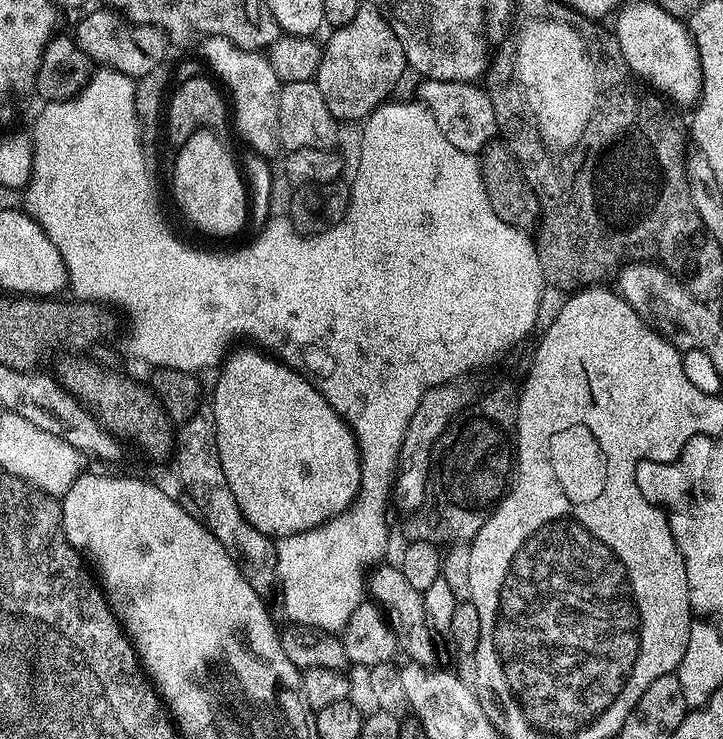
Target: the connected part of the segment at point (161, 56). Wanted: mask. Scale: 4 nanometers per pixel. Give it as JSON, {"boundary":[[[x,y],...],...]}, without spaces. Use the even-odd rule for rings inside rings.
{"boundary":[[[104,6],[97,12],[87,12],[83,13],[85,16],[76,24],[74,39],[78,47],[92,59],[93,65],[137,78],[149,73],[169,55],[169,41],[159,28],[149,24],[133,24],[131,20],[124,19],[119,12]]]}

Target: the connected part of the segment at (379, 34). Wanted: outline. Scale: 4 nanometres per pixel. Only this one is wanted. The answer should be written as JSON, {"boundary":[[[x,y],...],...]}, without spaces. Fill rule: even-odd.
{"boundary":[[[372,2],[358,6],[354,22],[335,29],[331,35],[320,54],[320,65],[314,77],[316,85],[337,121],[363,121],[391,97],[388,95],[406,73],[408,60],[404,57],[402,42],[398,42],[392,25]]]}

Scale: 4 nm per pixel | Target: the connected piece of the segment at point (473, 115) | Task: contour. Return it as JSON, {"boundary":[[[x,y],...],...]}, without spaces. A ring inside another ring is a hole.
{"boundary":[[[424,80],[421,85],[419,103],[435,114],[438,130],[442,130],[442,134],[446,134],[446,138],[450,138],[450,143],[458,146],[458,150],[479,154],[485,146],[493,143],[498,131],[492,97],[479,83]]]}

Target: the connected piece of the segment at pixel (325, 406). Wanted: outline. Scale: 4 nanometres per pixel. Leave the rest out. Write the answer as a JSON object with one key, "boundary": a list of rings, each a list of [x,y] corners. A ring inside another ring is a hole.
{"boundary":[[[233,351],[223,361],[222,367],[219,369],[220,377],[216,380],[216,389],[213,392],[211,389],[210,392],[210,404],[212,400],[210,419],[216,430],[218,458],[222,462],[222,470],[226,470],[226,482],[230,482],[230,490],[234,490],[234,498],[238,502],[242,514],[250,522],[250,526],[254,526],[254,530],[262,530],[262,534],[273,538],[293,536],[326,523],[330,517],[344,512],[352,504],[356,491],[360,488],[360,451],[356,449],[356,436],[348,429],[348,423],[332,409],[330,402],[326,402],[326,398],[309,382],[307,376],[295,372],[293,368],[280,363],[279,360],[263,351],[251,351]]]}

